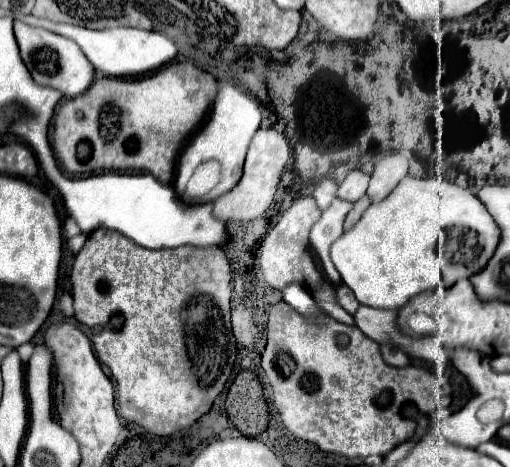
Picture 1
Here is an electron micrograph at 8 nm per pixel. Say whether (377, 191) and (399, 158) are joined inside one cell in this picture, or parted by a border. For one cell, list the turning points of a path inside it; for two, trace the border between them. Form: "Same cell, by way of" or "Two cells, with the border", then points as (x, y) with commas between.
Same cell, by way of (385, 173)

